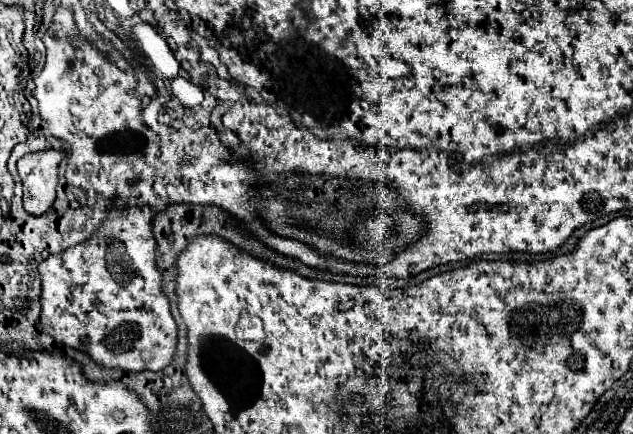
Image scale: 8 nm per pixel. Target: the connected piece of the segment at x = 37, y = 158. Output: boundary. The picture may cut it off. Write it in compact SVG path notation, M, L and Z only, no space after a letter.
M44 149L18 159L18 173L24 185L24 209L32 215L42 215L50 209L56 197L58 163L64 151Z

